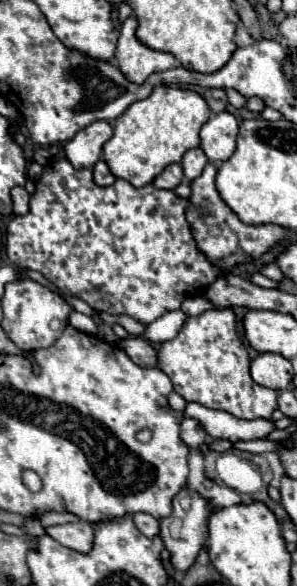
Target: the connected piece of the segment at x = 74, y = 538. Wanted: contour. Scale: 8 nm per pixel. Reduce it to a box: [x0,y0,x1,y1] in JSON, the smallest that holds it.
[47,521,93,553]

